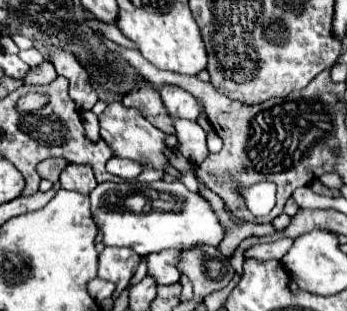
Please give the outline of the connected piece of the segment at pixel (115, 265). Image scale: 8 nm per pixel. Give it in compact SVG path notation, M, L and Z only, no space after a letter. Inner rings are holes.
M105 248L99 254L99 270L97 278L109 280L117 286L127 286L131 276L135 274L141 256L127 248Z

